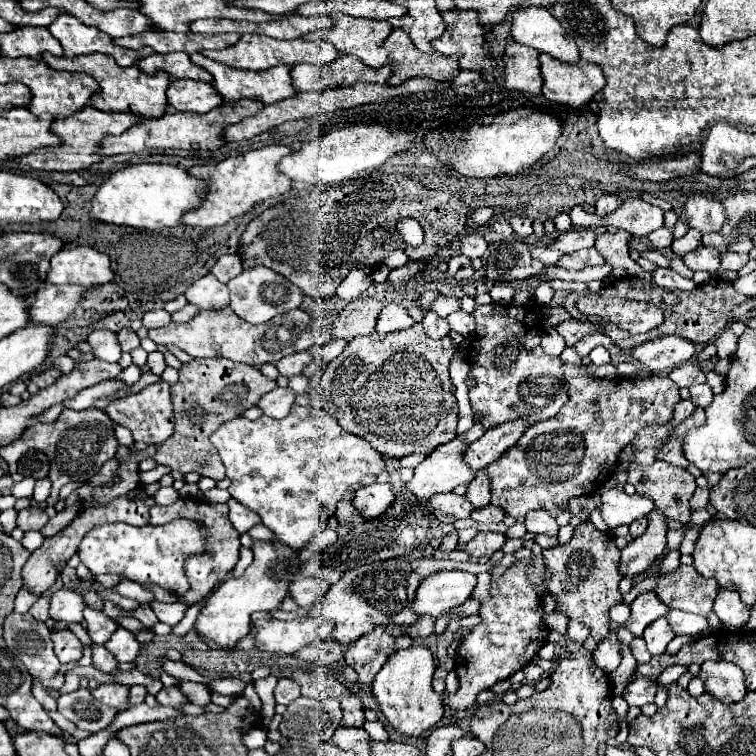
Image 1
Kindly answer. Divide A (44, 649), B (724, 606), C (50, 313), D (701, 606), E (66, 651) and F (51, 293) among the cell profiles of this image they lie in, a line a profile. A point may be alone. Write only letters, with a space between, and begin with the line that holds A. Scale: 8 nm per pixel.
A
B
C F
D
E

